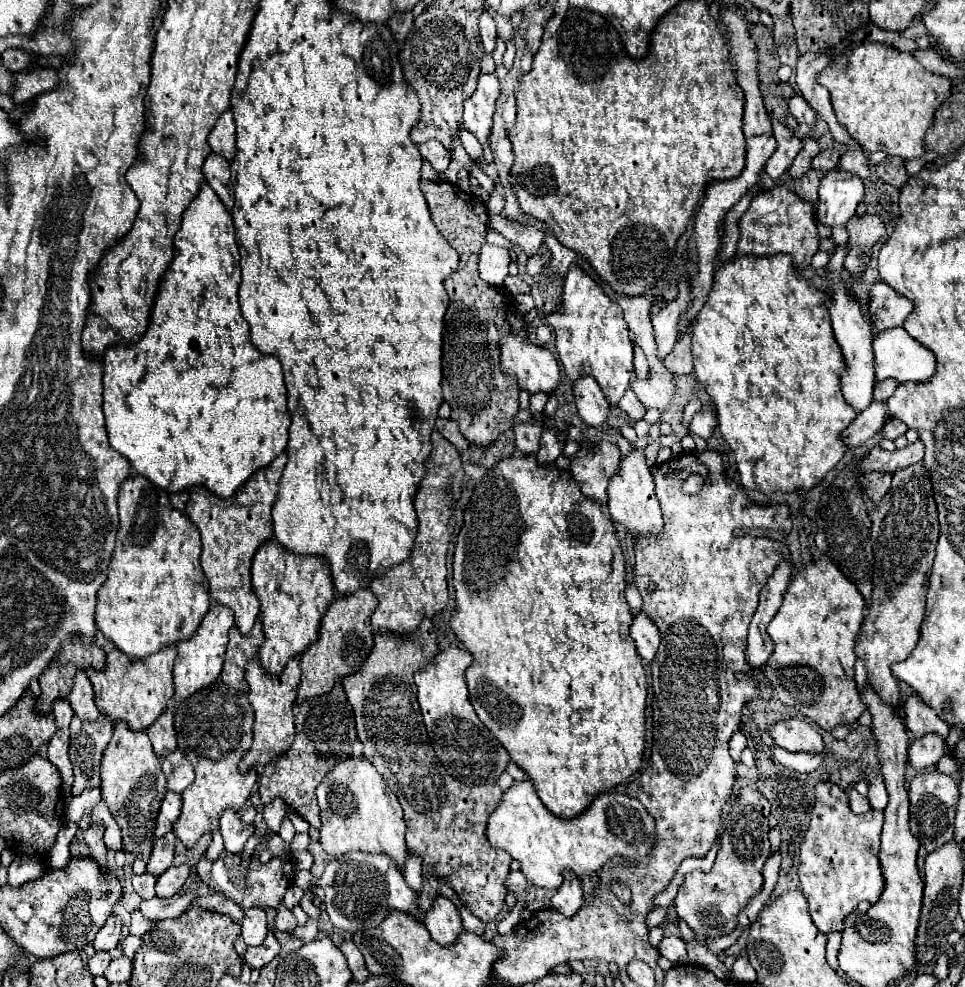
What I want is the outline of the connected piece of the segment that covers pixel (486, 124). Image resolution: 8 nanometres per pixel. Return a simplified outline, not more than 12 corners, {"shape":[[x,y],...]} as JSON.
{"shape":[[480,73],[464,103],[464,129],[482,145],[490,135],[498,77]]}

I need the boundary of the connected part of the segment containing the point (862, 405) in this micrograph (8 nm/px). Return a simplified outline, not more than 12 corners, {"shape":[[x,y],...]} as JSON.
{"shape":[[848,247],[830,257],[826,303],[846,359],[842,395],[856,413],[876,383],[872,329],[840,279]]}

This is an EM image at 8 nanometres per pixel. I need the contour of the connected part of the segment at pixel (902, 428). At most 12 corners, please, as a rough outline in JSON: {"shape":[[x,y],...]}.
{"shape":[[890,417],[882,433],[896,439],[906,433],[906,425]]}

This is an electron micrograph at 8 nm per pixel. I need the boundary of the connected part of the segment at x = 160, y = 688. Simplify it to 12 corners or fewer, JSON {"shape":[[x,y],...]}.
{"shape":[[96,629],[96,705],[144,731],[174,695],[176,645],[130,659]]}

